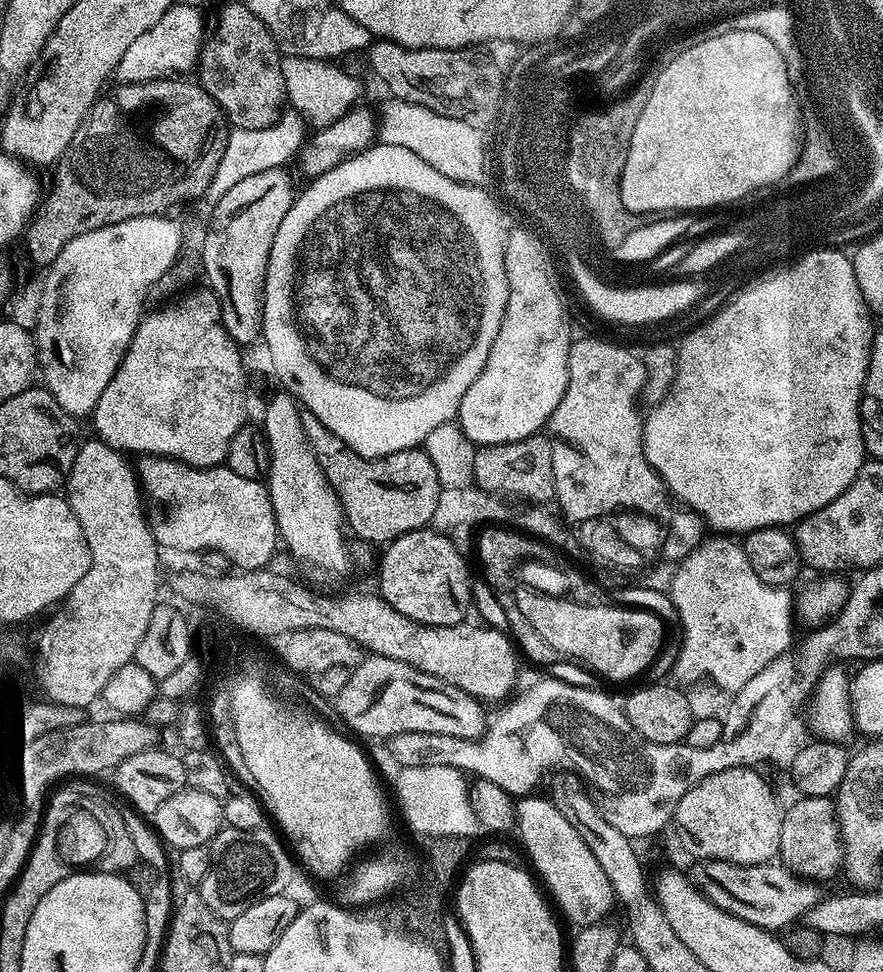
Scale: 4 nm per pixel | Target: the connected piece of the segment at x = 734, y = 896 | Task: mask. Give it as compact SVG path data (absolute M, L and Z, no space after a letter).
M701 860L693 865L690 881L705 899L734 914L734 918L742 918L742 922L764 928L773 934L779 933L779 928L788 930L803 921L822 899L819 883L797 876L780 862L731 864L721 860Z

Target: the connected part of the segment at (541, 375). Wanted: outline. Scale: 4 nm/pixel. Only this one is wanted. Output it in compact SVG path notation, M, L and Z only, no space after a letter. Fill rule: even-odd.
M514 230L507 233L504 242L504 269L508 279L508 301L494 346L490 346L490 358L482 374L466 390L460 403L458 423L471 444L487 446L505 444L537 435L554 414L558 402L568 385L568 347L573 337L568 336L568 320L564 317L561 293L552 288L548 272L544 272L544 252L537 233L530 230Z

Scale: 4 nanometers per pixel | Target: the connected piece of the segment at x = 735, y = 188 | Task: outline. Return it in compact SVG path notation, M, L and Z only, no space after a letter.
M750 30L741 32L727 32L719 40L712 40L700 44L700 48L689 50L688 56L674 58L671 66L666 66L663 76L655 83L654 90L650 90L650 100L638 118L638 126L634 126L632 141L628 143L628 157L624 162L622 178L619 183L620 197L628 212L643 212L645 214L687 214L695 208L716 208L719 204L728 204L731 200L740 200L751 194L755 188L763 184L779 185L781 179L796 164L796 157L800 155L802 147L802 121L798 115L798 105L788 80L787 62L778 52L778 46L770 42L762 34L754 34Z

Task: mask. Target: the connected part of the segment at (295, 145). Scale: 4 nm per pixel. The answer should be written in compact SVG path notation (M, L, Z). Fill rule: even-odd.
M295 110L281 111L280 119L262 130L232 128L229 131L227 142L224 143L218 170L214 170L214 178L206 193L209 205L216 205L222 198L222 194L226 194L233 186L238 186L238 182L251 178L254 174L262 174L262 170L284 168L287 160L291 156L293 159L299 153L302 137L305 135L304 128L306 129L306 121Z

